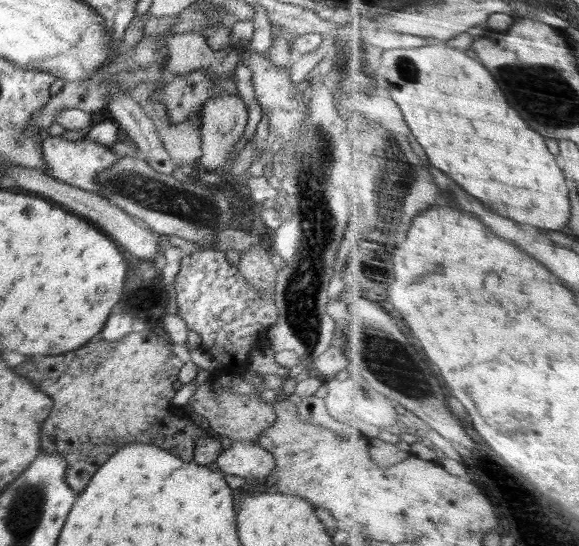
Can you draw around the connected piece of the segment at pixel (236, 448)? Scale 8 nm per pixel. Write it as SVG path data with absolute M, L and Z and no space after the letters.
M233 441L216 459L215 467L223 474L239 476L251 482L270 477L275 458L253 441Z

